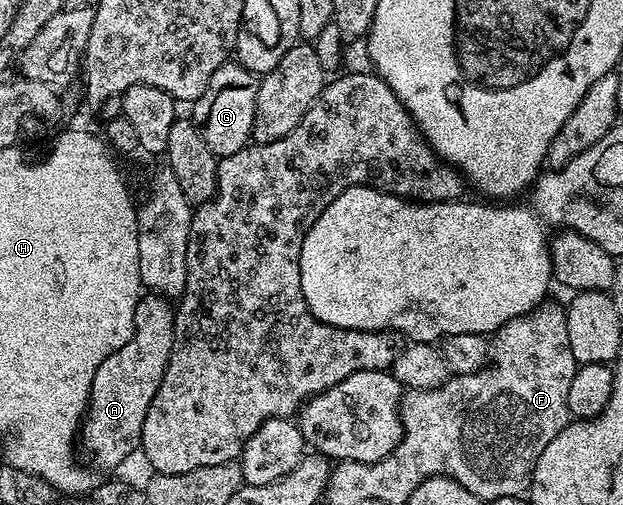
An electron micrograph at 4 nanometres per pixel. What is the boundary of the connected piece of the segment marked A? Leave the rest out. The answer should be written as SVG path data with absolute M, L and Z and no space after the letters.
M155 293L141 294L134 309L131 341L110 353L98 365L98 373L94 373L88 410L82 420L82 447L104 471L114 470L135 451L137 454L150 401L154 401L154 393L158 393L158 385L162 385L166 373L175 324L174 307L169 300Z

